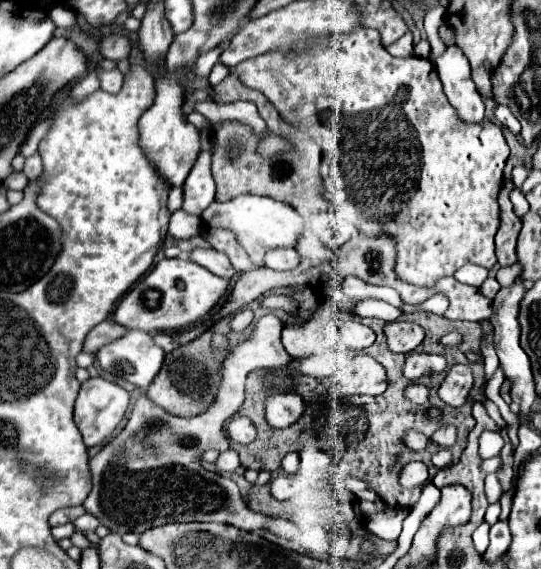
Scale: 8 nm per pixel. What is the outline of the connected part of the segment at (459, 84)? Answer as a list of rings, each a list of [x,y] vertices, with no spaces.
[[[444,22],[438,30],[442,42],[446,44],[446,52],[434,60],[434,66],[444,84],[444,92],[448,94],[450,104],[456,108],[458,116],[464,122],[480,122],[484,118],[484,102],[478,94],[472,78],[468,58],[454,44],[454,30]]]

